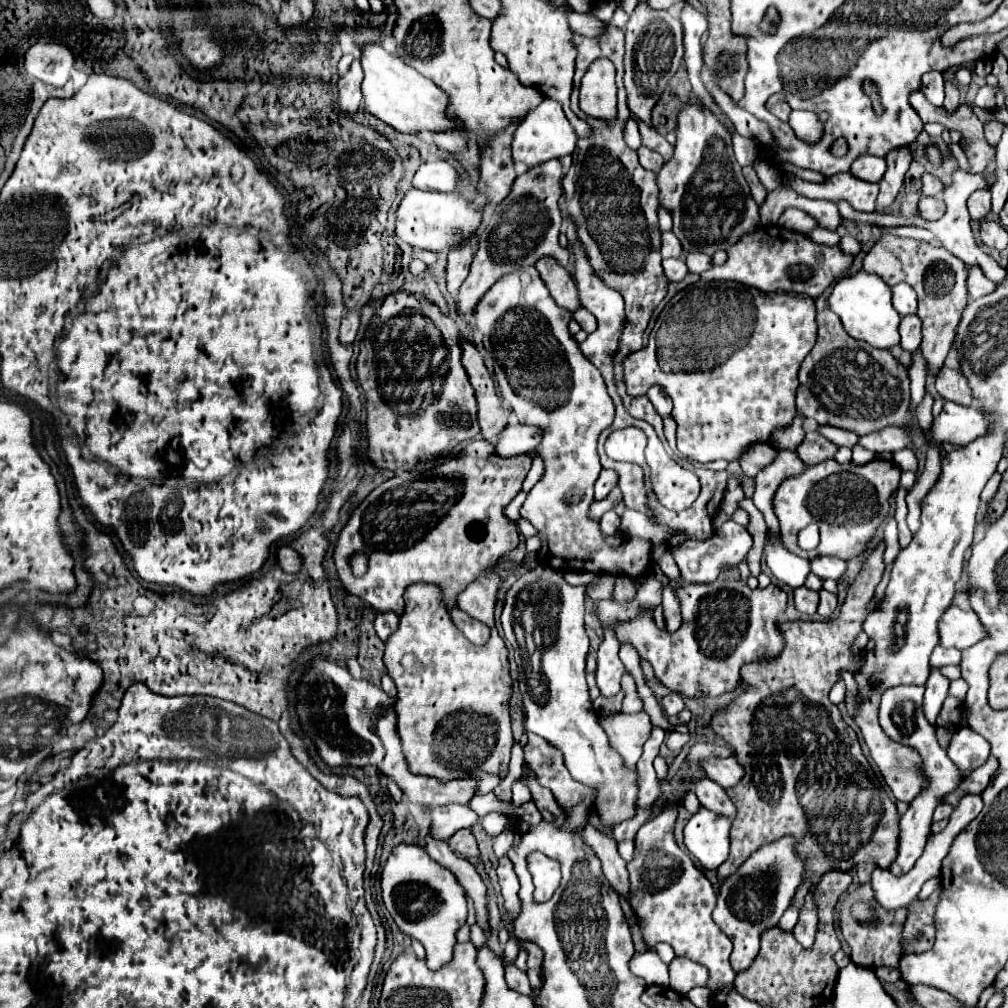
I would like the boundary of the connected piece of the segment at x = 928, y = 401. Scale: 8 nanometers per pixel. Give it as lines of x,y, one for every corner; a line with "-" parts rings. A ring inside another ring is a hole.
925,394
923,402
921,402
921,408
917,408
917,422
919,422
919,426
925,434
929,434
929,428
933,424
931,406
933,406
933,398
931,398
931,394

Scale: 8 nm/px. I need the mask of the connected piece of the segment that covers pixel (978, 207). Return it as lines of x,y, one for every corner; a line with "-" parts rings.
975,192
967,200
967,208
973,220
983,220
991,212
991,194
989,192

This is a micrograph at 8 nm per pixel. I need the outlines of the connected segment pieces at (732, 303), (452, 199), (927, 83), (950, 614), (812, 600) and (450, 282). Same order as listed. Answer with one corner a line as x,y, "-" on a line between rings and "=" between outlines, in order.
699,280
697,284
691,284
685,290
677,292
669,300
669,304
661,310
661,314
655,322
655,328
649,336
649,344
645,348
641,348
639,352
633,352
623,362
627,394
629,396
643,396
651,386
655,386
655,384
663,386
665,392
673,400
673,418
677,422
677,448
679,448
679,452
695,462
701,462
701,464
713,462
713,460
731,462
731,460
737,460
747,446
757,444
757,442
767,442
775,430
791,426
793,418
797,416
797,410
795,410
795,390
799,386
797,372
799,372
803,358
815,346
815,340
817,340
817,322
815,322
815,300
813,298
801,296
801,294
785,294
785,292
765,294
757,288
749,288
739,282
703,282
703,280
=
411,188
401,206
397,208
397,224
395,234
411,244
413,248
423,248
431,252
449,252
451,248
461,246
463,240
471,238
483,220
483,208
471,200
465,200
457,194
443,194
443,192
423,192
=
941,72
925,74
921,92
929,98
929,102
933,102
935,106
941,106
943,104
943,76
941,76
=
949,606
939,622
939,638
941,646
965,650
983,638
987,632
973,610
961,610
959,606
=
805,586
795,588
795,606
803,614
815,614
819,606
819,592
807,590
=
473,236
461,250
451,250
447,256
447,266
445,266
445,278
447,278
447,292
451,296
457,294
459,286
469,274
469,262
473,260
473,250
477,244
477,236

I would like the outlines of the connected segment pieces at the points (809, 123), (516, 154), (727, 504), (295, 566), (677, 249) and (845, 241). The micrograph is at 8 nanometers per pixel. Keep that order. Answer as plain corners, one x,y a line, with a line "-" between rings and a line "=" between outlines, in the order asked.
793,110
787,124
805,142
817,142
819,138
823,138
823,122
819,120
819,116
815,112
=
545,98
537,108
529,110
521,126
517,128
515,140
513,140
513,160
515,162
525,162
529,168
547,162
551,158
561,158
567,154
573,154
577,146
579,136
575,134
571,122
567,120
561,104
557,100
=
729,478
729,484
727,484
727,492
725,492
725,498
721,502
721,508
727,512
729,518
733,518
733,512
739,508
739,502
743,498
743,490
739,488
739,482
737,478
=
283,546
283,548
279,548
279,552
277,552
277,560
279,560
279,566
281,566
285,572
289,572
289,574
297,574
297,572
301,572
301,564
303,564
303,560
301,560
301,556
299,556
291,546
=
673,232
661,234
661,256
663,258
679,258
681,256
681,244
677,242
677,236
=
843,236
843,238
839,240
839,246
841,246
841,252
853,254
853,256
861,250
861,244
859,244
855,238
851,238
851,236

